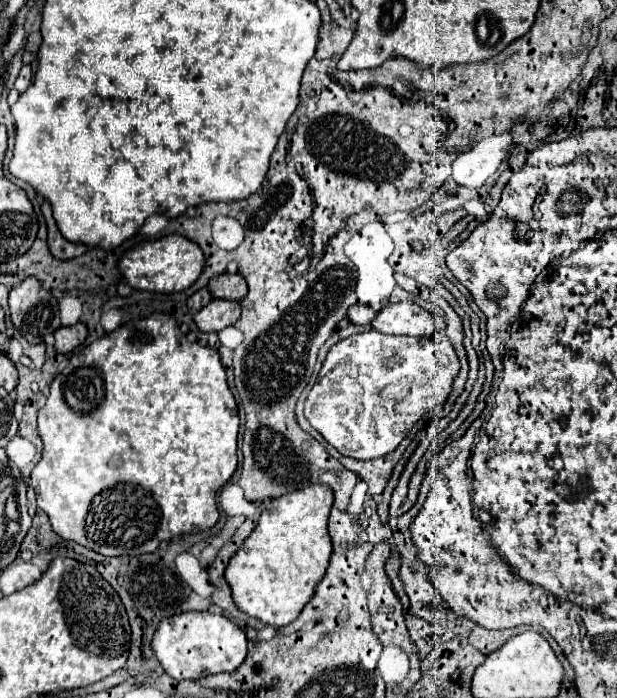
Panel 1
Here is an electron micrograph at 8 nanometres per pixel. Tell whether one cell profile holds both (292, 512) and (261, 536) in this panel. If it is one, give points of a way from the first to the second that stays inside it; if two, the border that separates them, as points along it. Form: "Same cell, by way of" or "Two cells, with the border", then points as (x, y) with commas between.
Same cell, by way of (276, 523)

